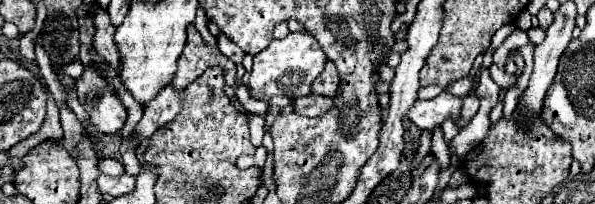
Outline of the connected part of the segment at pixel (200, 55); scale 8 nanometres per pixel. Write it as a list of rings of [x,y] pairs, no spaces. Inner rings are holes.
[[[188,25],[188,39],[186,47],[178,59],[178,71],[176,77],[172,77],[170,85],[174,89],[184,89],[188,87],[196,77],[200,77],[208,67],[220,67],[224,71],[226,85],[234,87],[236,85],[236,65],[224,57],[218,49],[208,47],[200,33],[194,29],[194,25]]]

